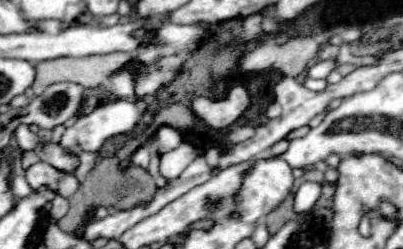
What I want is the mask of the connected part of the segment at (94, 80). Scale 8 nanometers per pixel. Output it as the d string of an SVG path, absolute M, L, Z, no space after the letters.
M112 52L112 54L102 54L102 56L86 56L86 58L56 58L56 60L46 60L36 64L36 80L34 80L34 96L40 96L50 84L54 82L78 82L82 88L98 88L106 82L106 78L110 78L114 72L122 70L122 68L132 68L136 72L136 76L146 76L150 72L150 66L144 66L140 62L136 62L134 54L126 54L126 52Z

